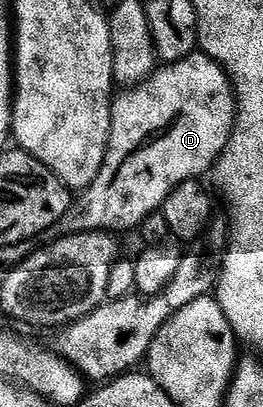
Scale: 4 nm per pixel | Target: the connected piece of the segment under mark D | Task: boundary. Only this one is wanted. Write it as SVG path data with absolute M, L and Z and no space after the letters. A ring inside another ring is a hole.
M200 51L188 53L181 61L170 61L162 64L153 70L144 81L134 84L126 93L118 92L114 96L111 104L111 131L109 132L109 146L105 152L105 162L99 171L99 175L91 182L88 189L76 198L75 208L71 217L77 220L76 228L81 231L114 231L113 229L133 229L136 230L147 220L152 213L158 212L164 206L166 199L171 195L171 191L184 181L197 181L205 172L212 170L221 157L221 153L227 147L229 137L233 133L233 121L237 118L237 98L233 91L233 82L229 80L229 75L225 68L218 61L213 61L208 55Z

